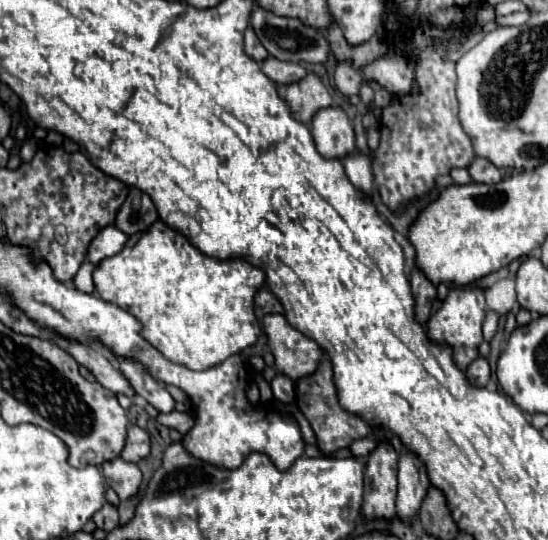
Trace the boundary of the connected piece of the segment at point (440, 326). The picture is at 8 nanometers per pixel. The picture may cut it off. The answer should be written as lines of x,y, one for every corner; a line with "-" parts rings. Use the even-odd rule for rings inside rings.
453,287
445,297
441,309
427,321
427,335
435,339
435,343
447,343
455,351
455,363
467,369
473,359
477,359
477,347
483,341
481,335
481,319
485,317
485,301
483,291
477,287

